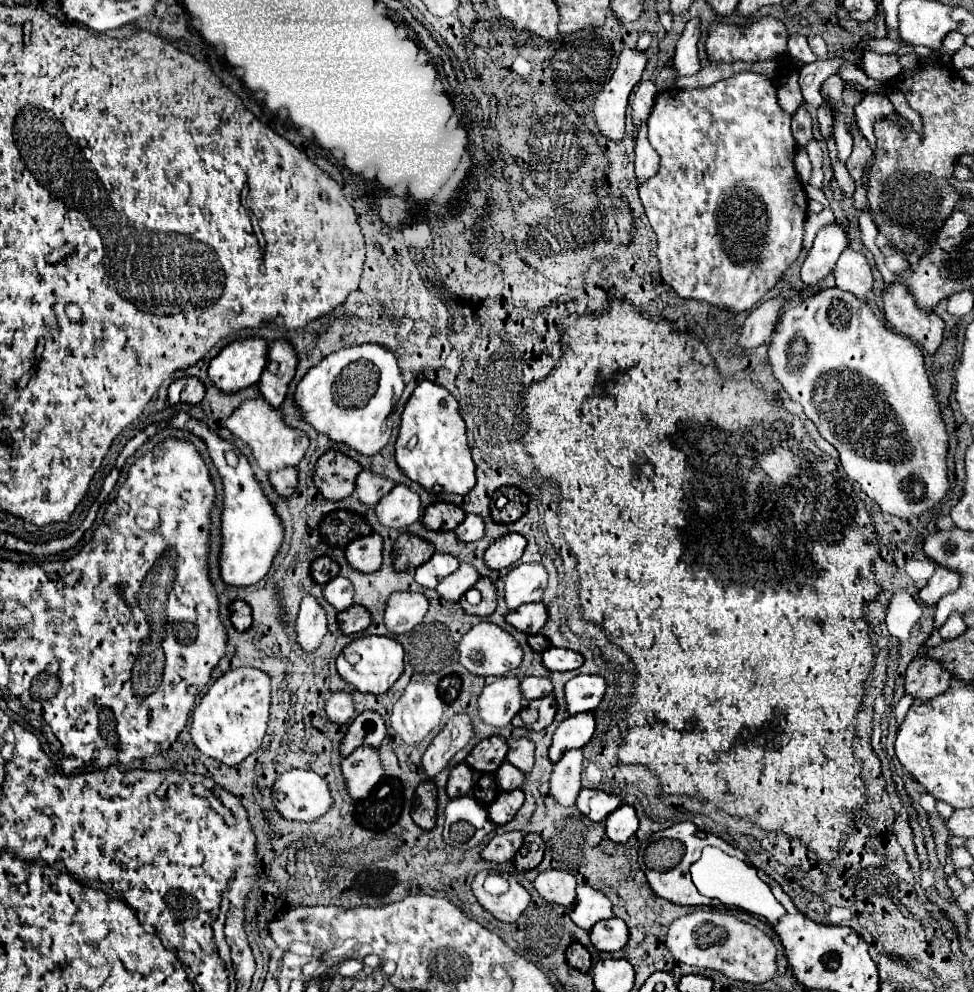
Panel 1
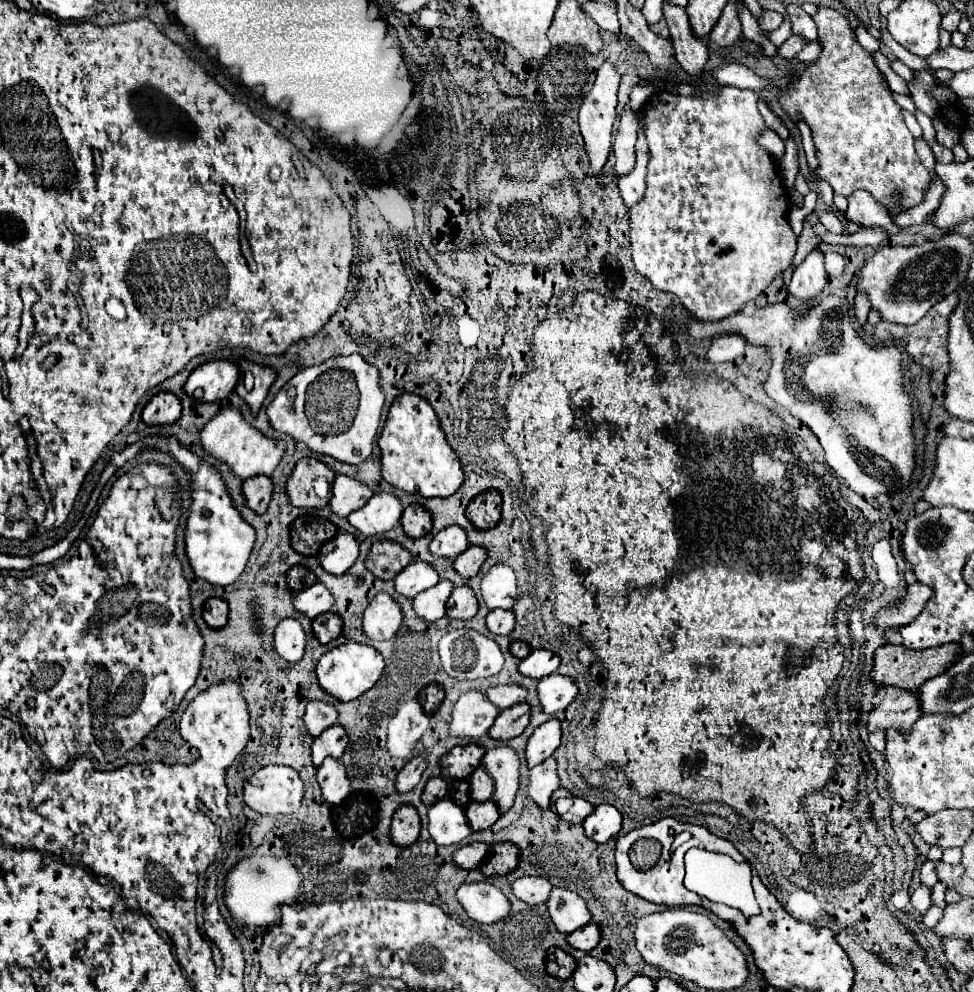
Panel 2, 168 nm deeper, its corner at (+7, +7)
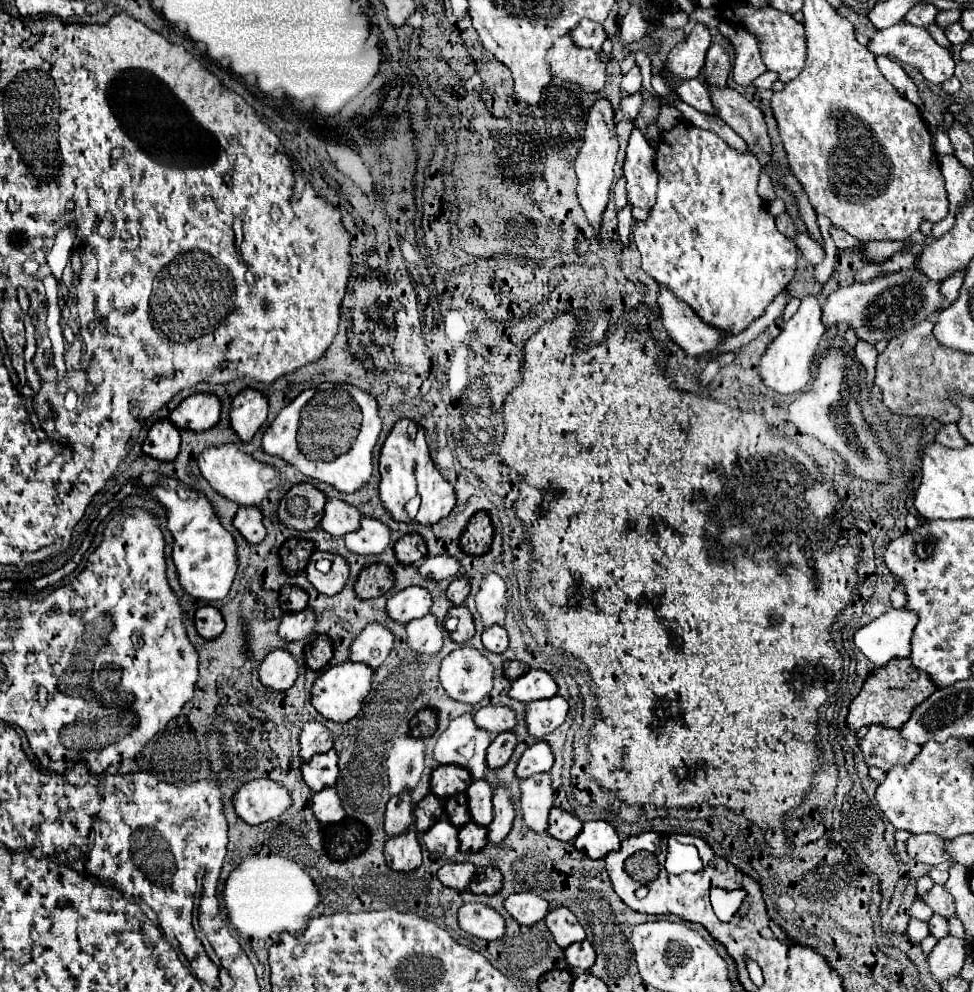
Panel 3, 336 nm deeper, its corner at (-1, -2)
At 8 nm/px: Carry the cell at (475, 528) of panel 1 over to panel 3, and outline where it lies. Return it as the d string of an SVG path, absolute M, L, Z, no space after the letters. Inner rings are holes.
M433 556L423 560L419 572L433 580L445 580L445 578L453 578L459 572L459 568L461 564L453 556Z

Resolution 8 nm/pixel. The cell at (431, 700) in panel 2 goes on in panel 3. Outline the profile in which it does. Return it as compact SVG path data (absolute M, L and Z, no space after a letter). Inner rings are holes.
M423 708L419 710L411 720L411 736L427 738L437 730L437 710L435 708Z

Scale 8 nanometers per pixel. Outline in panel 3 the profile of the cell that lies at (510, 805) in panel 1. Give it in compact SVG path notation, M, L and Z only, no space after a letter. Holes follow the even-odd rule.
M465 824L465 828L459 830L459 842L463 852L477 852L481 850L489 840L487 840L487 828L481 828L479 824Z

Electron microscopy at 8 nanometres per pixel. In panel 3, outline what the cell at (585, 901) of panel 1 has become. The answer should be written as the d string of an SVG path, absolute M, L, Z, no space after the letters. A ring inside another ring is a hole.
M559 906L559 908L553 908L547 918L545 918L545 924L547 928L551 930L555 942L561 946L561 948L567 948L575 942L581 942L585 940L585 930L583 926L579 924L577 916L565 908L565 906Z

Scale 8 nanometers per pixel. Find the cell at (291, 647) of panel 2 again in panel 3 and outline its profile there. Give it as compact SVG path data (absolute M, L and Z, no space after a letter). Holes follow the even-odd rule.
M275 648L265 656L265 660L259 666L261 682L275 692L291 688L297 676L299 676L299 664L287 648Z

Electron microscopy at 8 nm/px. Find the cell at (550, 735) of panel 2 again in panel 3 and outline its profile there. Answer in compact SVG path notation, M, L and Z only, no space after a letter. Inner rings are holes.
M539 740L539 742L535 742L533 746L529 746L525 750L525 754L519 760L519 766L517 766L515 774L517 774L517 778L525 780L525 778L529 778L533 774L549 772L553 762L555 762L555 756L553 756L553 750L551 750L549 742Z

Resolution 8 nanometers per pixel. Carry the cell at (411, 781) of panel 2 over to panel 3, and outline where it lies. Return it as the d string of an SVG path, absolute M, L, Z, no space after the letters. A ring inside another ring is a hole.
M401 792L401 796L391 796L385 812L385 832L389 836L397 836L409 828L411 818L411 792Z

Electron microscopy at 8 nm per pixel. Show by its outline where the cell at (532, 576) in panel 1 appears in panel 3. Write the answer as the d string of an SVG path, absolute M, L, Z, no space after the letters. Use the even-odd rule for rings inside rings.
M489 572L483 578L481 590L477 592L475 602L477 602L477 610L479 610L485 626L493 626L493 624L503 626L505 624L507 584L499 574Z

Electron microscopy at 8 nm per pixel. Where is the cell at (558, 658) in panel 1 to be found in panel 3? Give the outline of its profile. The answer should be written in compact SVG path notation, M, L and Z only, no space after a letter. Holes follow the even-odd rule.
M529 670L517 678L509 690L509 696L521 702L533 702L541 698L551 698L557 694L555 678L545 670Z

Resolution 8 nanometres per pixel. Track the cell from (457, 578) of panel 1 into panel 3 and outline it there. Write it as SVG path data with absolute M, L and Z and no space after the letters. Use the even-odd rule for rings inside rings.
M427 614L423 618L411 620L407 624L407 644L415 652L421 654L433 654L439 652L443 646L443 636L445 636L445 626L437 622L433 614Z

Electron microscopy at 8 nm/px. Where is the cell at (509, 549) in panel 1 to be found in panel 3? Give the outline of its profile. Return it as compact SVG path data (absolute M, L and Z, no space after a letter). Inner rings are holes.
M461 576L461 578L455 578L455 580L451 582L451 586L447 588L447 598L449 598L453 604L463 604L469 592L471 592L469 578L467 578L467 576Z

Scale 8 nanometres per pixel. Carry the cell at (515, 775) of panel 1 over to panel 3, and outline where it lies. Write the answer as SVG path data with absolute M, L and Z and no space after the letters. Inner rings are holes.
M475 780L467 788L469 796L469 814L473 822L481 826L489 826L493 820L493 804L491 804L491 786L487 780Z

